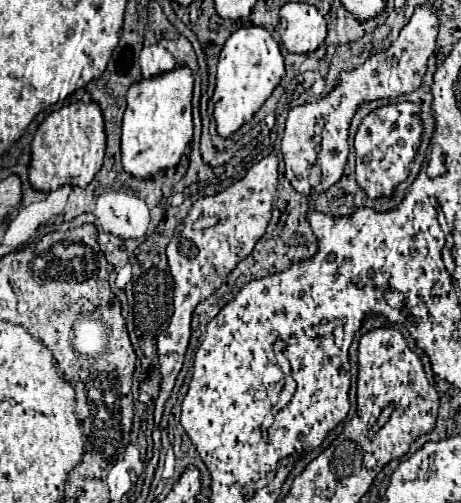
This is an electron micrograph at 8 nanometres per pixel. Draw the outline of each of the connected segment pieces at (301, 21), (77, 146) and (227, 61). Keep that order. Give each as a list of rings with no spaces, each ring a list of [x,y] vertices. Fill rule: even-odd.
[[[293,1],[285,3],[279,15],[285,23],[285,29],[281,29],[281,43],[289,53],[309,53],[323,43],[327,23],[317,7]]]
[[[71,103],[53,111],[39,125],[31,141],[31,163],[29,163],[29,183],[35,191],[53,191],[63,185],[87,187],[95,173],[103,165],[105,155],[105,131],[103,115],[97,103]]]
[[[241,27],[237,29],[221,49],[219,65],[217,65],[217,87],[213,93],[215,103],[215,121],[217,131],[221,137],[229,137],[235,133],[245,121],[249,121],[273,89],[279,85],[281,77],[285,75],[283,57],[279,45],[275,43],[273,35],[265,27]]]

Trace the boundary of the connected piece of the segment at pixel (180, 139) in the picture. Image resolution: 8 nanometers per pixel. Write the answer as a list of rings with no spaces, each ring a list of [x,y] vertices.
[[[183,65],[129,87],[121,137],[121,163],[127,173],[145,179],[179,163],[193,137],[191,97],[193,71]]]

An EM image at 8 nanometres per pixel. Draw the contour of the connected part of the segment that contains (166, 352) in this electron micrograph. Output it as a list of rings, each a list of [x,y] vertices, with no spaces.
[[[275,155],[263,157],[259,163],[255,163],[247,171],[243,179],[231,183],[227,189],[223,189],[217,195],[207,195],[195,201],[191,211],[185,217],[183,231],[177,233],[167,245],[169,271],[175,281],[175,303],[173,303],[175,311],[173,311],[167,331],[163,331],[157,337],[157,355],[159,355],[159,365],[161,365],[159,369],[161,391],[155,403],[155,425],[159,425],[159,419],[163,415],[163,405],[169,399],[175,379],[183,365],[183,357],[185,357],[189,333],[191,333],[191,327],[189,327],[191,313],[203,299],[207,299],[211,293],[219,289],[225,277],[235,269],[235,265],[241,259],[245,259],[253,251],[255,243],[265,233],[269,219],[271,219],[277,179],[279,179],[279,173],[277,173]]]

